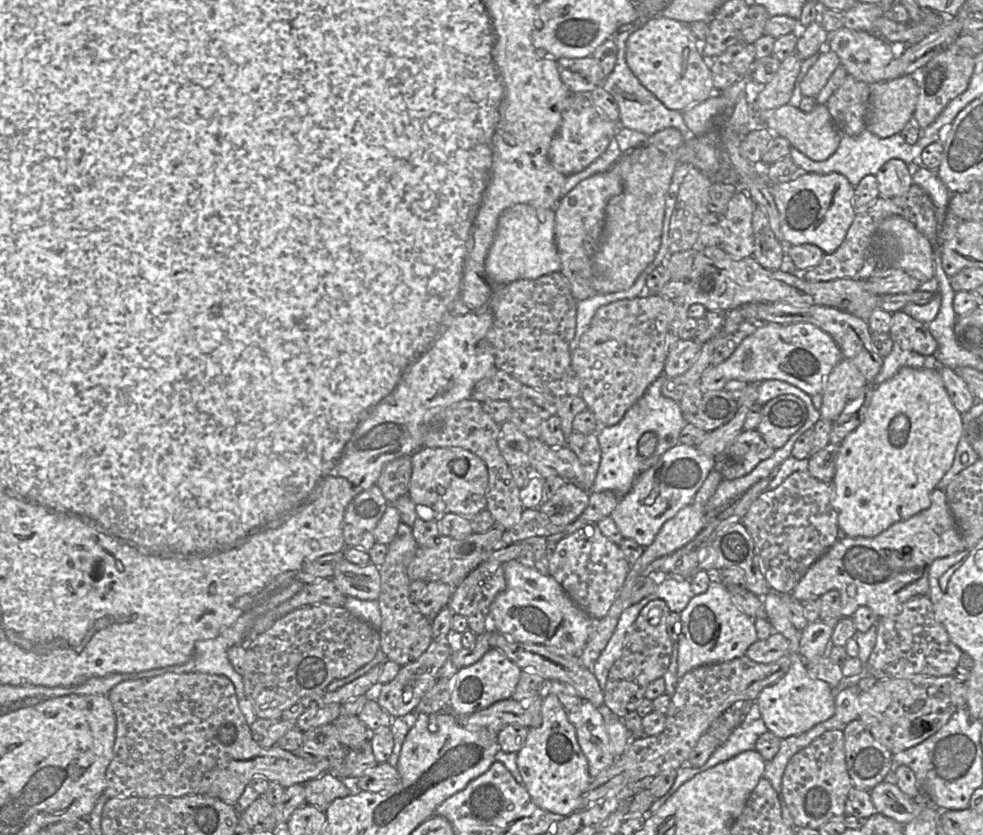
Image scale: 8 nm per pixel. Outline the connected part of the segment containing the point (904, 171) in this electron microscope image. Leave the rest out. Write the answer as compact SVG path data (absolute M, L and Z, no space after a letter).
M901 159L886 162L876 174L879 197L890 199L906 194L913 183L913 170L917 165L909 165Z

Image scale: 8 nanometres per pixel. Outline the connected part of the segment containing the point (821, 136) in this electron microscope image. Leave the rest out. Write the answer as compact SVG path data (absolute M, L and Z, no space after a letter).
M790 104L780 106L773 110L764 126L776 136L788 139L793 148L800 150L815 161L823 161L832 156L837 150L843 135L835 125L826 104L818 105L810 113L804 113Z

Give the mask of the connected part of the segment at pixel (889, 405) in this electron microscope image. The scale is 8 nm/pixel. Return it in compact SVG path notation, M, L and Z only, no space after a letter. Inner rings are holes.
M903 367L889 380L875 385L875 390L864 421L840 445L836 473L832 480L833 507L837 512L838 527L843 531L844 535L848 537L872 538L887 530L891 525L907 520L921 511L928 509L931 505L932 492L937 488L938 483L953 464L957 445L962 436L962 414L953 405L938 369Z

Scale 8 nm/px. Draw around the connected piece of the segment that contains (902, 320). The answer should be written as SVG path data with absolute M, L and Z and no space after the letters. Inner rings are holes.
M904 311L891 314L889 334L894 342L923 356L934 356L938 343L930 333L928 325L914 319Z

